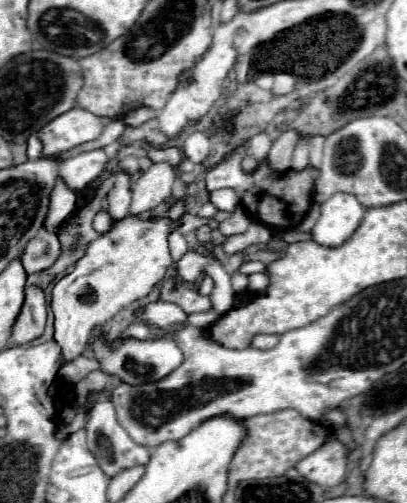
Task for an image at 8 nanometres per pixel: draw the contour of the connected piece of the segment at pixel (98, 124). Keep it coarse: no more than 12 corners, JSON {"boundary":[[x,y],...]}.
{"boundary":[[71,108],[39,130],[51,158],[97,140],[103,118]]}

